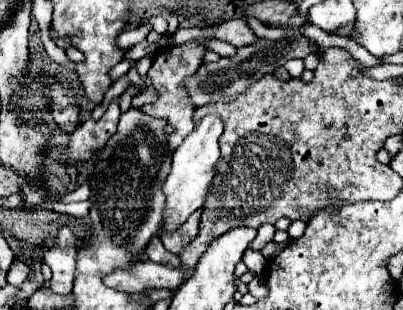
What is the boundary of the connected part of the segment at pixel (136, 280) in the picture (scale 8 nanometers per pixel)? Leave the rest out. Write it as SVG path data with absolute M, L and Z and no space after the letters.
M142 261L128 269L114 269L114 273L108 273L102 281L118 291L124 293L140 293L146 289L176 289L182 285L182 273L184 267L174 269L168 265L160 265L154 261Z

